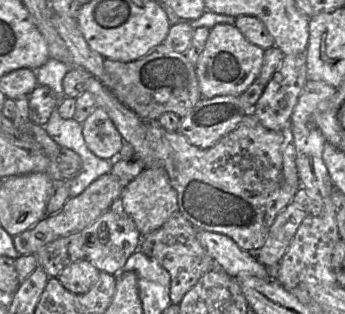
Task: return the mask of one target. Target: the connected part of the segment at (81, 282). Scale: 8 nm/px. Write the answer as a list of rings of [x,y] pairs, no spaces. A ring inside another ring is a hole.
[[[88,260],[76,261],[57,276],[61,284],[74,294],[87,293],[99,278],[100,271]]]

